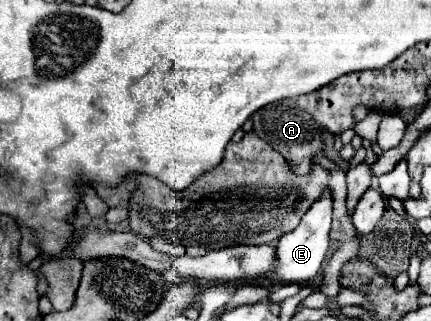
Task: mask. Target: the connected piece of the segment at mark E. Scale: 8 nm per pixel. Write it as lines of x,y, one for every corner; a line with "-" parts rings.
326,188
322,192
322,196
318,196
318,200
304,214
304,218
300,220
296,230
292,230
280,238
280,242
276,246
278,262
276,262
276,268
268,274
268,278
286,280
286,282
306,282
306,280
316,278
322,268
324,254
330,246
330,240
328,240
330,222
332,222
332,192

